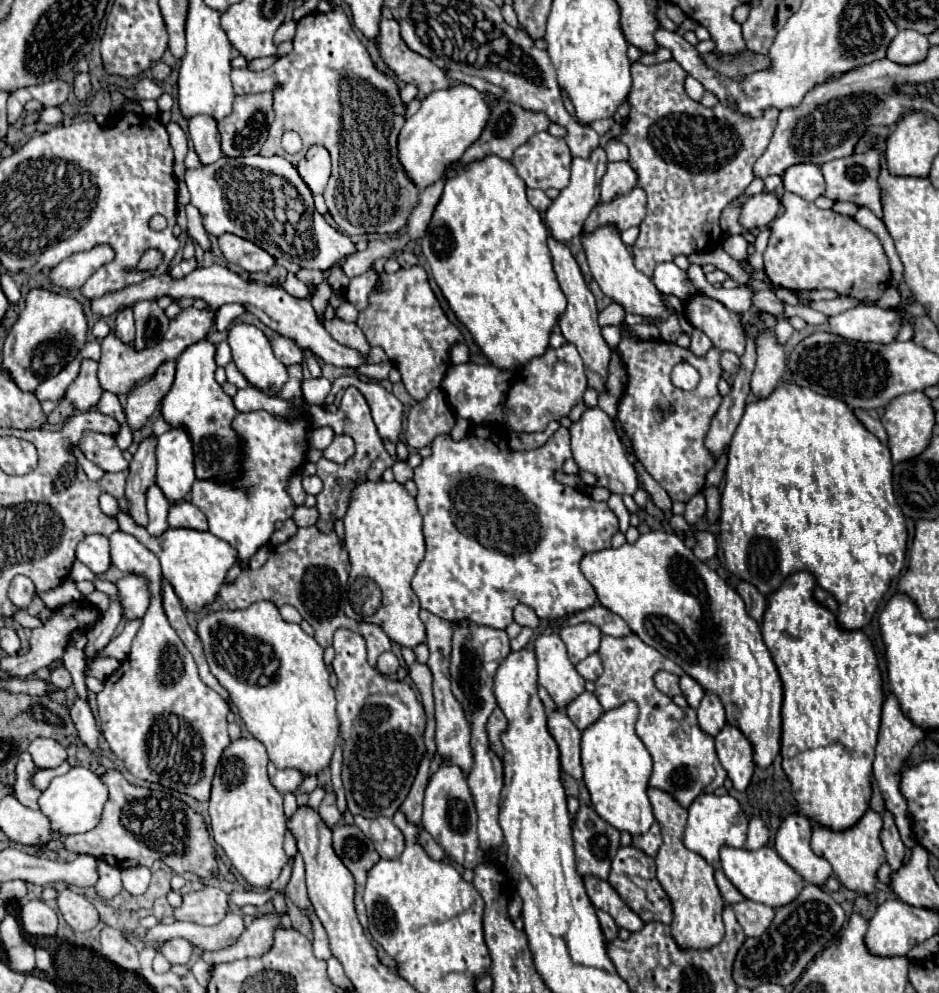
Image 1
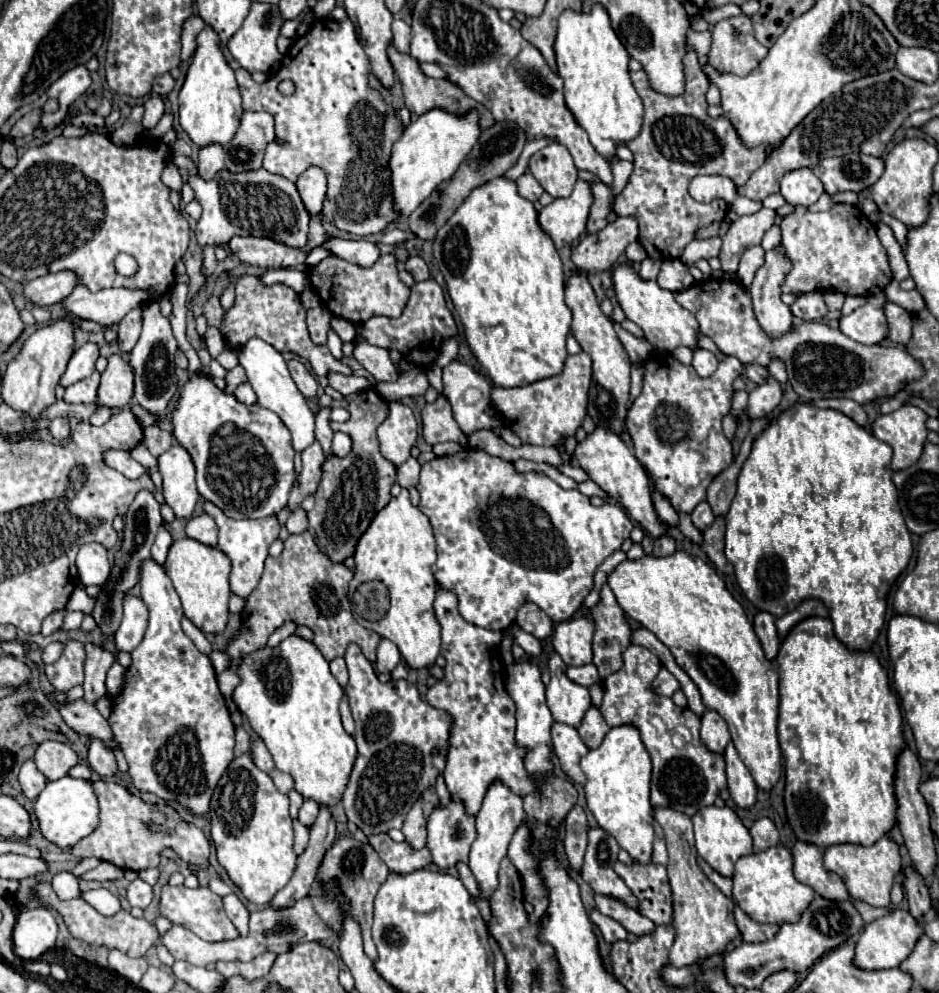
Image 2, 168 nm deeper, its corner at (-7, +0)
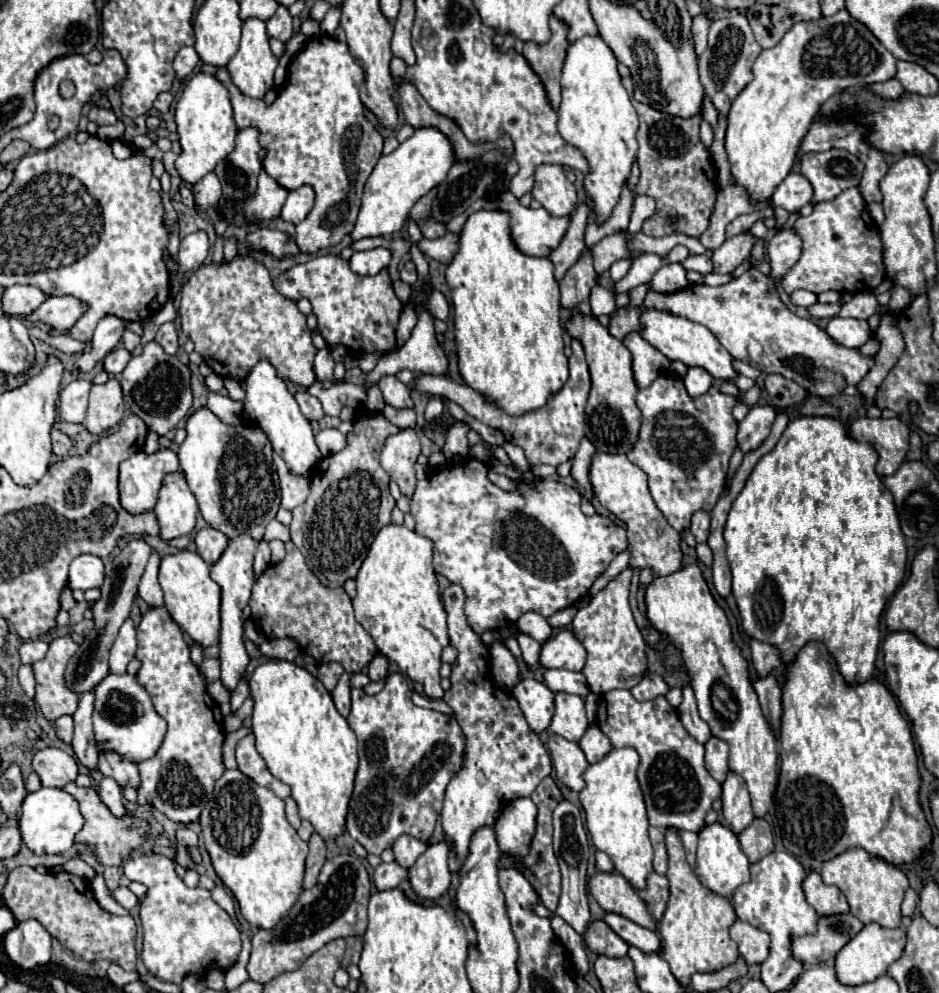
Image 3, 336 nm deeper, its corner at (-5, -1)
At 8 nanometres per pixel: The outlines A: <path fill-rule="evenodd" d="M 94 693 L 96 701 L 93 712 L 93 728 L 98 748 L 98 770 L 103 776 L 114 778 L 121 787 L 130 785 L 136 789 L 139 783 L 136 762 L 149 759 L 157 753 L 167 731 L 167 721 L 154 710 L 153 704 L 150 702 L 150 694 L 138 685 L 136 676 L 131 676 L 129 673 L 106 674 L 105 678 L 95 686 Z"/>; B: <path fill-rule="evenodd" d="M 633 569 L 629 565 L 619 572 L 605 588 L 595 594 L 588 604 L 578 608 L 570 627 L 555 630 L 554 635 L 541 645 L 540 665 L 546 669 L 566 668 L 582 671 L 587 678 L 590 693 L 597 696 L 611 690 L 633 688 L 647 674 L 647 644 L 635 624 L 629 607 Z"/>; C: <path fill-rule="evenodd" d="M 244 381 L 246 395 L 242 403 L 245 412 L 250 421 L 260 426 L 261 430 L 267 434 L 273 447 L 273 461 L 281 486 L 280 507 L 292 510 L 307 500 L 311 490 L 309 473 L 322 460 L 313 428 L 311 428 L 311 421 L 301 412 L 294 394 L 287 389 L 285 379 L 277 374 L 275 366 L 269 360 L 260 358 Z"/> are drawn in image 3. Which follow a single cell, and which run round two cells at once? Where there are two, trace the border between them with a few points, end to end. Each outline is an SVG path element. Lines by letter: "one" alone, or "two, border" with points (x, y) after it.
A: two, border (98, 751), (103, 748), (115, 749), (135, 763)
B: two, border (571, 626), (586, 651), (586, 660), (582, 671)
C: two, border (274, 453), (295, 473), (308, 475)

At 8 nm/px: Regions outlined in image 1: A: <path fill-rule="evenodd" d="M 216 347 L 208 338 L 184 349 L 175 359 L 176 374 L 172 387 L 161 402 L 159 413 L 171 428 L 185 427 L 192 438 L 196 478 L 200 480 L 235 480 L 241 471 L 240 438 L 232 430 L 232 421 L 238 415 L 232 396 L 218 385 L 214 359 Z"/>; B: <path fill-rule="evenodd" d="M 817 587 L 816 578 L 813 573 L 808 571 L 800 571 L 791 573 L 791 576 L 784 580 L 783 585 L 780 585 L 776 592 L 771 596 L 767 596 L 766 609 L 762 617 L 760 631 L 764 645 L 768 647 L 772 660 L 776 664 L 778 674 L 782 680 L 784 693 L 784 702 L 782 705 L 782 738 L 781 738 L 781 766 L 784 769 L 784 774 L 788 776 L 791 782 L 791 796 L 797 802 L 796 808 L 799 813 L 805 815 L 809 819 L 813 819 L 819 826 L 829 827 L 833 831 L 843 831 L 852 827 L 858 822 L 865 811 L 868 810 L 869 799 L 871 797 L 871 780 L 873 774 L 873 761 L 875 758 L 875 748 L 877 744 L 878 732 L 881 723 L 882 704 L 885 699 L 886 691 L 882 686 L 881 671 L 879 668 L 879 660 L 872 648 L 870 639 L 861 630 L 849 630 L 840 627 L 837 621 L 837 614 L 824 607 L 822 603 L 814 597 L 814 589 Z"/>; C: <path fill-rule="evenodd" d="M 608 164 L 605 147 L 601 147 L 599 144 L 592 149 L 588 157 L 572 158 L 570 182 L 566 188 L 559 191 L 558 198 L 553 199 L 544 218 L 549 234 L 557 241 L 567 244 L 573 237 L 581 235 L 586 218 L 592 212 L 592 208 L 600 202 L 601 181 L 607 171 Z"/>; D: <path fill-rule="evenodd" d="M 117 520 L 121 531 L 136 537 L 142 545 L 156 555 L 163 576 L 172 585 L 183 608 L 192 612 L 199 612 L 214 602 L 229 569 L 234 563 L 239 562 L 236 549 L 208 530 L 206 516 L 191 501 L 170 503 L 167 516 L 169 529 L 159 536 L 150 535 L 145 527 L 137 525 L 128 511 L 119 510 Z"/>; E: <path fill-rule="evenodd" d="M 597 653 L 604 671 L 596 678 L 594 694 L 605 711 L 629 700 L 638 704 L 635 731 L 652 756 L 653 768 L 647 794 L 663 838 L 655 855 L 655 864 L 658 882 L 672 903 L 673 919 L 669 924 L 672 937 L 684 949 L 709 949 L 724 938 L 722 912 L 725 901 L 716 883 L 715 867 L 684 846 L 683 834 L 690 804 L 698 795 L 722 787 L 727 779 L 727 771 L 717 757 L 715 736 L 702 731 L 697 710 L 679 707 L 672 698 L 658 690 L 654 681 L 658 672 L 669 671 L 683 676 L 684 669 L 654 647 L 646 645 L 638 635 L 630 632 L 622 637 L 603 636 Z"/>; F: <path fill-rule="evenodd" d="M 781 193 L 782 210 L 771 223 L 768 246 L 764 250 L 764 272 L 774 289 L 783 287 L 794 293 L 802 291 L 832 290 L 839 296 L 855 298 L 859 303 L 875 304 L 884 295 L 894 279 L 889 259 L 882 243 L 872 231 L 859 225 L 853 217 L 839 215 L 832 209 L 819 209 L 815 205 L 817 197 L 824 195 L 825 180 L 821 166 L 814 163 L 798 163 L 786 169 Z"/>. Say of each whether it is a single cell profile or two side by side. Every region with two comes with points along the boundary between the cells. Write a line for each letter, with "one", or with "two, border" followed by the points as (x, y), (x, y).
A: one
B: one
C: one
D: two, border (169, 528), (187, 527), (207, 530)
E: two, border (649, 786), (655, 786), (669, 792), (686, 808)
F: two, border (782, 191), (793, 192), (814, 202)

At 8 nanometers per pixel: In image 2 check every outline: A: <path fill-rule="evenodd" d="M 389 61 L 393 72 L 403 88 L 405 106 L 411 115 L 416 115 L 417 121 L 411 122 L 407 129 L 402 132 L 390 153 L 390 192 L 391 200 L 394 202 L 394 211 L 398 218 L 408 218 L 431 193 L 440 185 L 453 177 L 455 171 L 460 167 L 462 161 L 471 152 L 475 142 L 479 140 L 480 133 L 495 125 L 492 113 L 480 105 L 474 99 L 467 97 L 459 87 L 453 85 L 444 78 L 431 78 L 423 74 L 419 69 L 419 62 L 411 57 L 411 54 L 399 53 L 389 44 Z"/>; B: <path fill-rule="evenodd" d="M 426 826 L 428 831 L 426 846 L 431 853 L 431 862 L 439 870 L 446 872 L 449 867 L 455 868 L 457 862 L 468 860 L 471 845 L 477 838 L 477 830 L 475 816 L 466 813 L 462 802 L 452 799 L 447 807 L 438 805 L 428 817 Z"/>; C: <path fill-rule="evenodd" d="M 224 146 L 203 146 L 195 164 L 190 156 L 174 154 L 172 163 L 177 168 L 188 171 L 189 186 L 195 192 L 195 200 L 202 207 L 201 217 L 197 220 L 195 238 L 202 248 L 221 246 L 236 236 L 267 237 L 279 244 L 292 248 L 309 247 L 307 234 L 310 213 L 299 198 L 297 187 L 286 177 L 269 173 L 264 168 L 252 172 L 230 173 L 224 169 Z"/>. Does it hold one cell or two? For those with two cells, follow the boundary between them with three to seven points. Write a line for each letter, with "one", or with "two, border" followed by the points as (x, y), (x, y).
A: two, border (418, 117), (431, 108), (440, 108), (458, 115), (473, 110), (477, 114), (481, 131)
B: one
C: two, border (196, 164), (198, 174), (205, 180), (214, 177), (223, 169)

